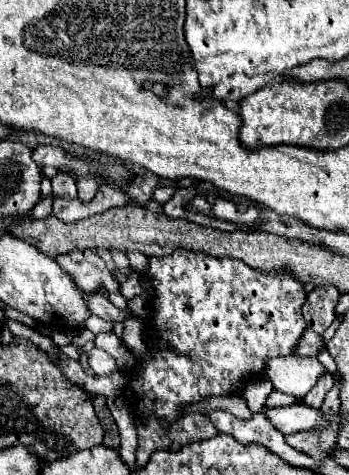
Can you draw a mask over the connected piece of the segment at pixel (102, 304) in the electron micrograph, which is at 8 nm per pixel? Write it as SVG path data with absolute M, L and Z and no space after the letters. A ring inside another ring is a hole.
M91 293L91 295L87 295L87 297L85 297L85 303L87 303L87 307L89 307L89 311L91 311L93 315L99 315L99 317L105 319L105 321L119 321L119 323L123 323L125 319L135 317L129 307L123 311L123 309L115 307L115 305L109 301L107 295L101 295L101 293Z

